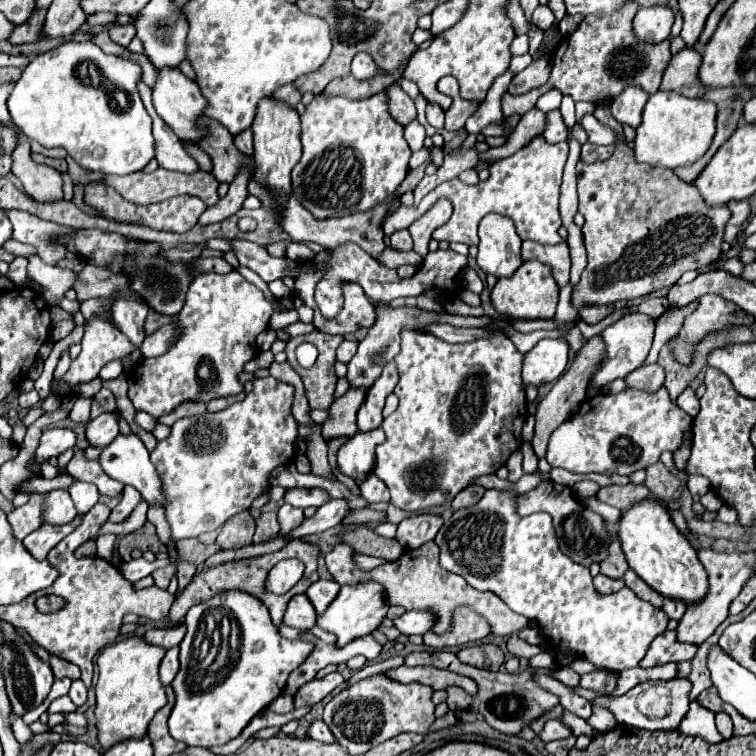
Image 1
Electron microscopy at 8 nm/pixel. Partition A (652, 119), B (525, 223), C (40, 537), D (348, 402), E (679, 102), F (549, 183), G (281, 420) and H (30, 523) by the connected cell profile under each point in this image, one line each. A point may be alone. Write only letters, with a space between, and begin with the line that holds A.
A E
B F
C
D
G
H

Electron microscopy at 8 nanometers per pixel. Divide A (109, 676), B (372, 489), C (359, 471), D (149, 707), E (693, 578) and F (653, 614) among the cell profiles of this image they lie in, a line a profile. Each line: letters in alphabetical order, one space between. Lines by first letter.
A D
B
C
E
F

